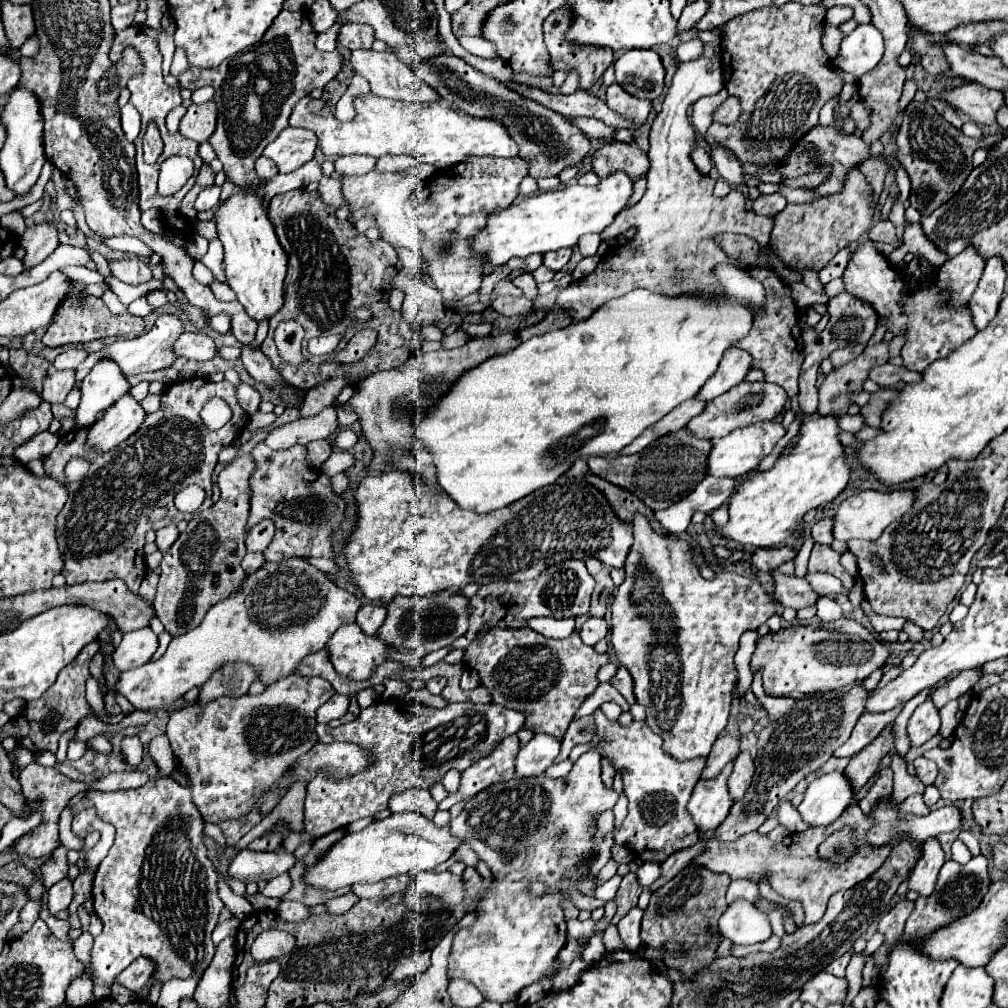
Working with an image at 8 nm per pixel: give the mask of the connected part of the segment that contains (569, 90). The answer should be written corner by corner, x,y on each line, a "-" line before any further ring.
571,70
571,72
569,72
567,75
563,87
557,88
555,86
551,86
551,88
547,88
545,92
550,94
568,95
576,92
577,90
579,90
579,76
577,74
577,71

